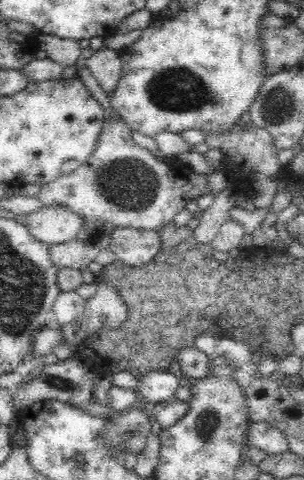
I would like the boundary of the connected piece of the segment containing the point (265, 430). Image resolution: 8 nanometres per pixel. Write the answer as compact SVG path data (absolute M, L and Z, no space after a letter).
M251 422L246 432L246 438L251 447L255 446L268 455L288 451L288 440L285 433L264 422Z

